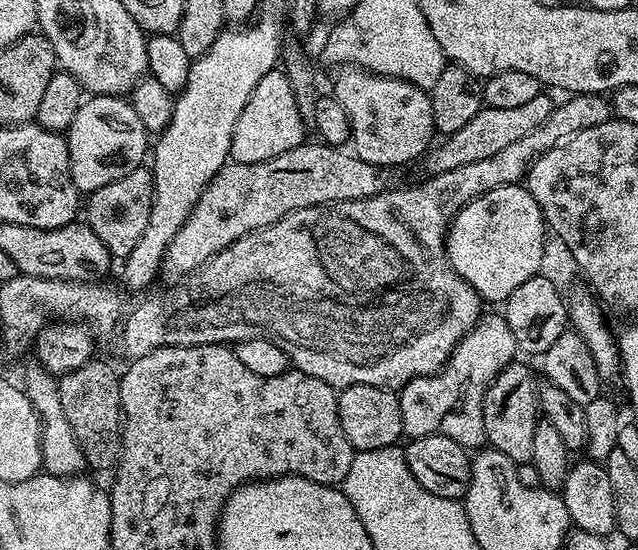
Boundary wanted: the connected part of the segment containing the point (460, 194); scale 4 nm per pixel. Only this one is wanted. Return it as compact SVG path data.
M574 94L566 97L566 102L558 101L553 107L551 116L539 124L539 128L527 132L527 136L515 140L515 144L508 145L500 152L495 152L495 156L490 156L487 160L478 160L476 164L463 164L463 168L451 168L451 172L434 174L426 177L426 182L421 182L418 186L409 186L406 190L396 190L391 188L382 194L373 195L365 199L349 199L346 202L333 202L321 206L299 208L291 211L279 220L275 220L270 226L261 230L252 231L244 235L241 239L235 240L229 247L219 251L213 257L206 260L196 271L184 280L170 285L170 290L165 290L162 294L153 294L150 298L145 298L129 314L129 319L125 322L125 331L121 334L121 342L132 352L144 352L147 350L158 350L160 346L215 346L218 344L233 344L238 341L239 336L249 336L256 332L258 335L269 338L289 358L290 363L296 369L301 370L307 376L315 376L323 380L334 388L344 388L355 384L371 384L384 390L394 392L400 391L411 380L422 378L428 374L436 374L445 361L451 356L451 352L463 340L467 332L477 323L477 319L482 317L483 299L477 295L475 288L467 284L451 268L448 258L445 257L445 235L449 229L455 215L470 202L472 198L478 198L488 190L494 190L500 186L512 186L520 183L526 177L527 171L537 155L555 148L561 142L565 142L571 136L591 128L595 124L603 124L610 121L611 102L605 94Z

